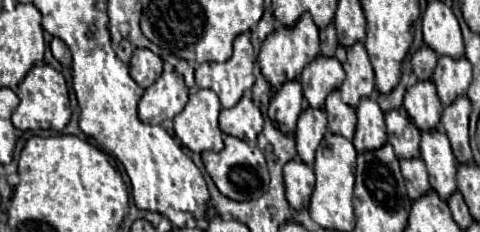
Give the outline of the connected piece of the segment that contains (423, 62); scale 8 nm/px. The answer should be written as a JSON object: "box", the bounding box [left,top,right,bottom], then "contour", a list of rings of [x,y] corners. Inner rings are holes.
{"box":[412,46,438,80],"contour":[[[422,46],[414,56],[412,56],[412,72],[416,74],[418,80],[430,80],[434,74],[434,66],[438,62],[438,56],[434,50],[428,46]]]}

